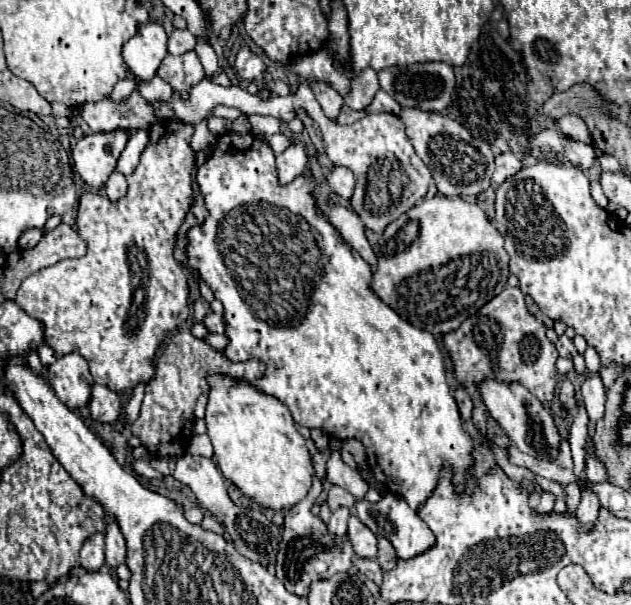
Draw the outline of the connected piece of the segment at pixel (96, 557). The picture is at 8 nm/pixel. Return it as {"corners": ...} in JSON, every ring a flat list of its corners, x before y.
{"corners":[[97,532,89,536,79,552,79,564,85,570,99,570,105,564,105,536,103,532]]}

